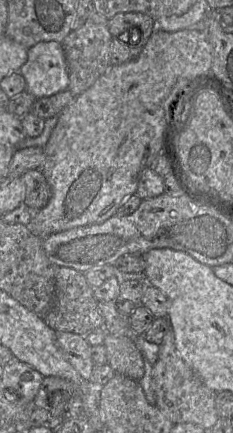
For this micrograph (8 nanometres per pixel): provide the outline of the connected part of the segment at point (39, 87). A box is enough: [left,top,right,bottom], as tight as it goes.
[19,41,69,99]

